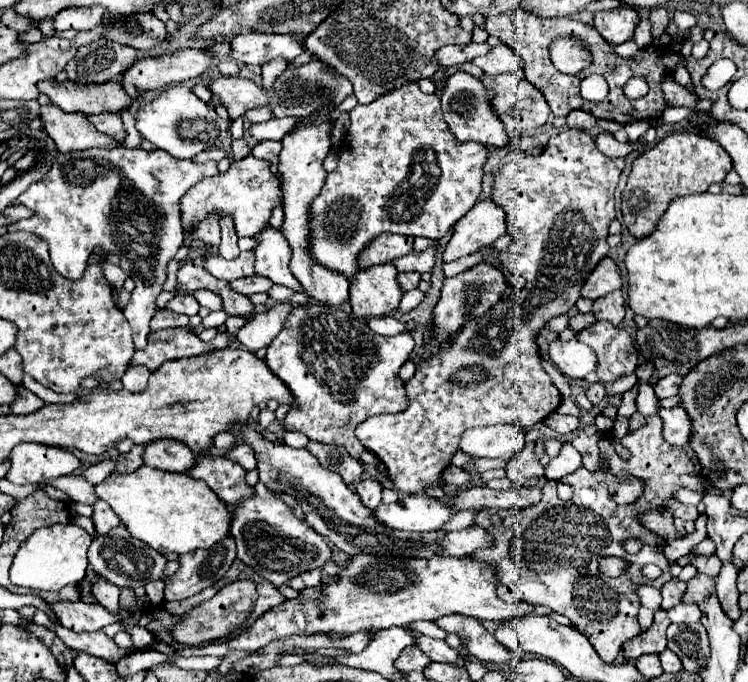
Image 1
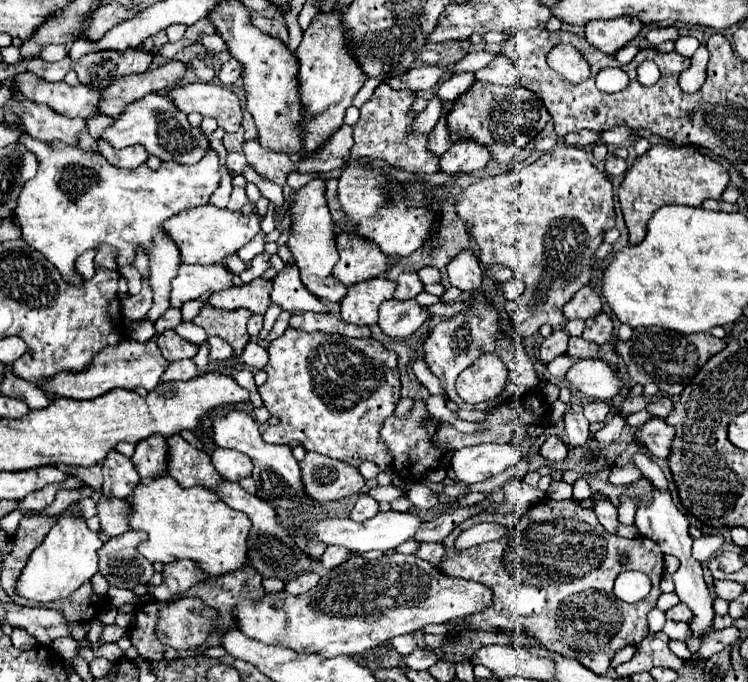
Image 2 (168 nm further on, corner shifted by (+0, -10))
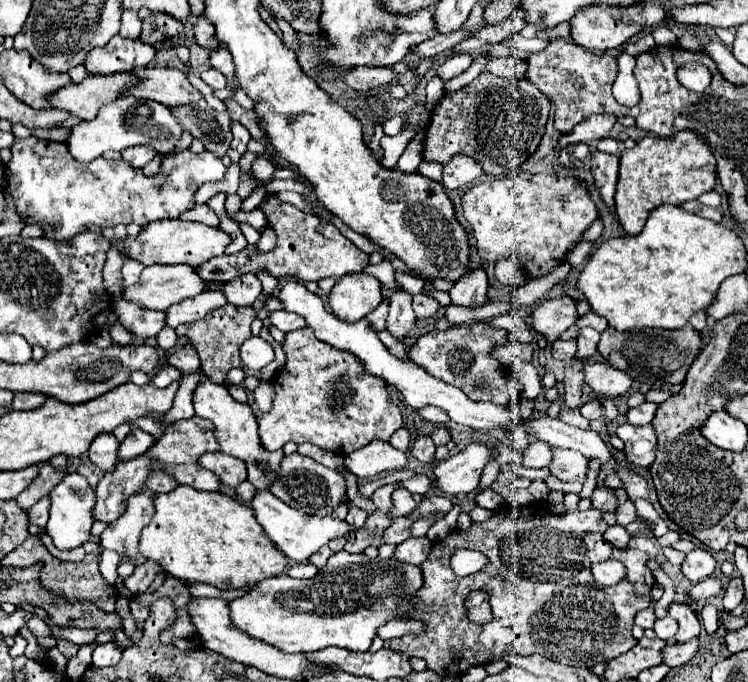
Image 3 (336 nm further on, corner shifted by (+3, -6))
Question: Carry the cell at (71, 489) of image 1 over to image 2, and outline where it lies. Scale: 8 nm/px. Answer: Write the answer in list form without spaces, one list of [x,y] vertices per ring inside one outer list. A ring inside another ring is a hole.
[[[112,450],[108,460],[102,462],[102,474],[102,498],[128,498],[128,492],[132,492],[132,488],[140,482],[132,460],[116,450]]]

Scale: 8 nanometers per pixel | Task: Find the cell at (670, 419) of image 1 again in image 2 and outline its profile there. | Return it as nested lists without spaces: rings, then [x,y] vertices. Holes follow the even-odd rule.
[[[652,418],[636,432],[634,438],[640,440],[642,444],[646,444],[654,456],[668,458],[674,436],[676,436],[674,426],[666,424],[666,420],[662,420],[662,418]]]

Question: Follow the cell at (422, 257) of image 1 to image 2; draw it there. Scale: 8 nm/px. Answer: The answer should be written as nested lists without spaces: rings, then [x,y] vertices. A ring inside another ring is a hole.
[[[400,272],[396,284],[398,286],[396,286],[394,298],[398,298],[398,300],[414,298],[416,294],[420,294],[424,290],[424,284],[422,284],[422,280],[418,278],[416,272]]]

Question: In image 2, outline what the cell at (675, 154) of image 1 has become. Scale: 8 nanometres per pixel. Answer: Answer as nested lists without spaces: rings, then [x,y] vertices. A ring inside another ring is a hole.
[[[652,146],[644,156],[638,156],[636,162],[632,164],[632,168],[626,172],[626,178],[620,186],[620,206],[622,206],[622,214],[624,214],[624,222],[626,228],[630,232],[630,244],[640,244],[646,236],[646,224],[652,218],[652,214],[664,206],[664,204],[684,204],[684,206],[700,206],[706,198],[720,198],[722,192],[726,190],[730,182],[730,174],[724,166],[720,166],[716,160],[712,160],[710,156],[702,154],[696,146]]]

